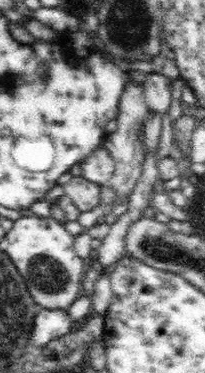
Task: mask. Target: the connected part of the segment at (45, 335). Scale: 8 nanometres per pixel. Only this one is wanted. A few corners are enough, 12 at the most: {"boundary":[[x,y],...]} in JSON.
{"boundary":[[40,309],[30,334],[41,348],[72,332],[69,310]]}

